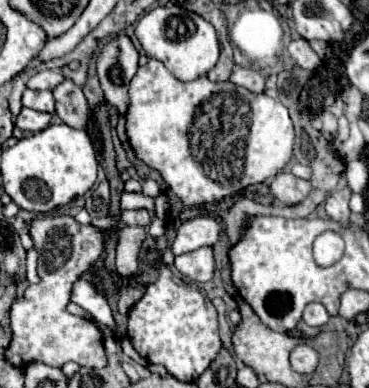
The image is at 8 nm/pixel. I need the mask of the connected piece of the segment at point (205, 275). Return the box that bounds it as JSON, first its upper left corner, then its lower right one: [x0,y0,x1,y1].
[174,246,214,282]

